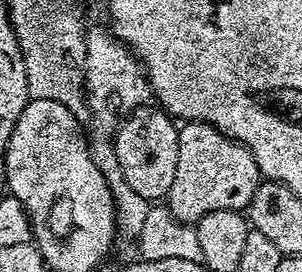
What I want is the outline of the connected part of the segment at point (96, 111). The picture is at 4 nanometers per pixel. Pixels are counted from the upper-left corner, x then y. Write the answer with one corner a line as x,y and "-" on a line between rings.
106,26
86,28
87,52
85,53
85,81
87,82
87,111
96,119
99,125
115,125
121,117
126,117
138,107
144,106
152,98
151,82
147,80
147,72
143,70
143,64
136,59
131,48
115,38

